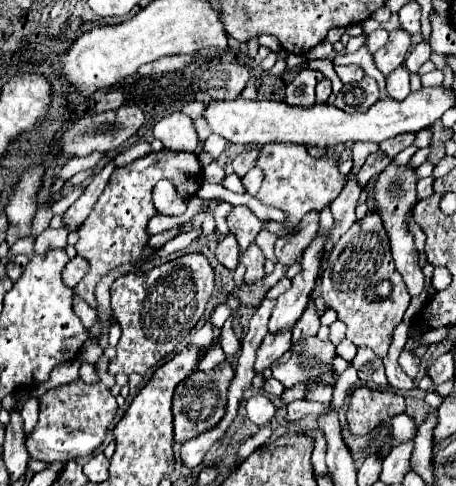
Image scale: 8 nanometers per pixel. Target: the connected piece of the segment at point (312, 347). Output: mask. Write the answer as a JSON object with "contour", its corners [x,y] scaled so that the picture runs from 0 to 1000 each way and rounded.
{"contour":[[[695,691],[673,695],[669,704],[638,716],[638,741],[625,749],[599,749],[599,778],[607,778],[625,798],[647,794],[651,786],[691,782],[700,770],[730,761],[721,741],[730,741],[735,712],[726,704],[704,704]]]}

